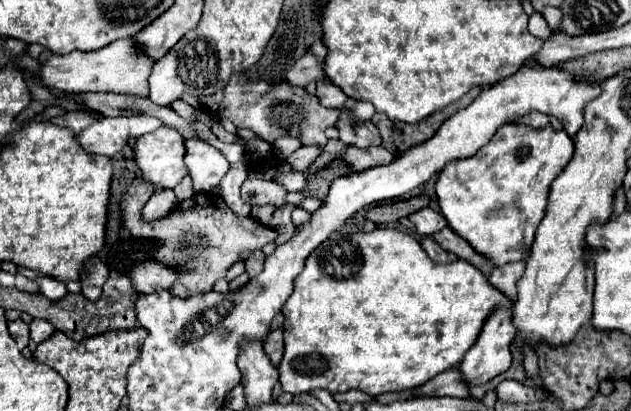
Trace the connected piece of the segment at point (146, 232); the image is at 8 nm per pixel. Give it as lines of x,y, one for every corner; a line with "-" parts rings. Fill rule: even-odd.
136,179
122,201
124,227
134,237
156,239
160,243
160,247
154,251
154,259
188,271
172,285
172,293
178,297
192,297
204,291
212,291
212,285
220,277
226,277
226,271
236,261
246,261
252,251
262,249
266,243
276,239
276,231
260,229
262,225
250,217
236,217
224,199
216,193
196,193
194,197
182,201
170,215
152,223
144,223
140,211
150,197
152,185

